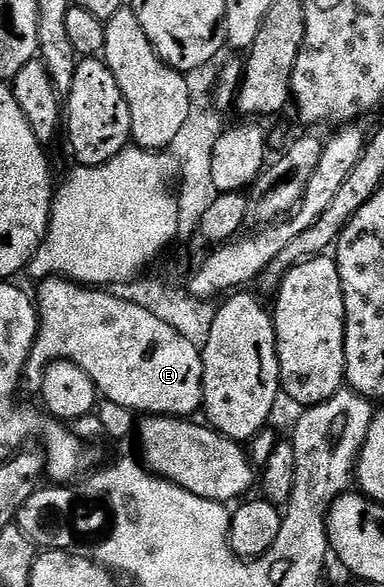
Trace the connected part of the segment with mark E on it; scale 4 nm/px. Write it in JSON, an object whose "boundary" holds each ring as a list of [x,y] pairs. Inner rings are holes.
{"boundary":[[[49,278],[39,285],[40,300],[38,296],[38,327],[36,330],[36,344],[32,347],[32,355],[28,358],[28,365],[24,367],[24,380],[26,388],[29,388],[33,394],[39,393],[40,384],[44,381],[44,372],[53,360],[71,360],[73,364],[77,364],[82,370],[86,370],[86,374],[90,374],[90,378],[96,384],[97,393],[103,399],[110,402],[118,402],[118,406],[126,406],[137,414],[151,414],[153,416],[179,416],[181,418],[195,417],[195,412],[201,411],[204,403],[204,357],[202,352],[197,349],[189,339],[184,338],[182,334],[176,332],[173,326],[167,325],[160,318],[156,318],[154,314],[144,310],[141,306],[136,306],[134,302],[124,301],[120,297],[113,295],[111,291],[101,290],[96,286],[85,286],[63,278]]]}

